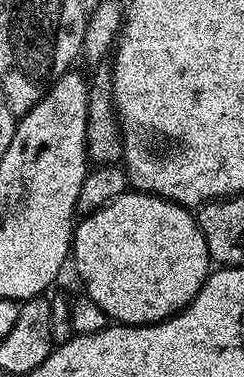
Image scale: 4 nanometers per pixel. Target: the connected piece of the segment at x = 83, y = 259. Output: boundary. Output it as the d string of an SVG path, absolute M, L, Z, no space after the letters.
M134 188L117 196L100 210L78 219L71 239L70 257L87 289L84 290L86 297L101 304L108 319L124 326L148 326L178 314L194 300L213 269L196 215L186 206L178 206L167 198L144 194Z

